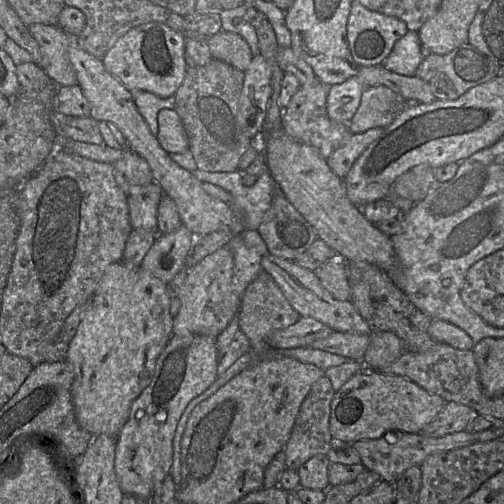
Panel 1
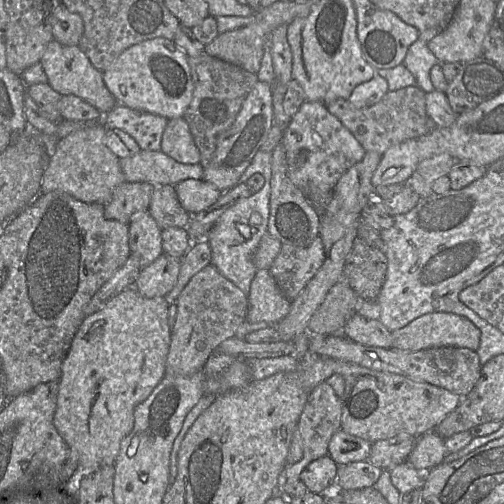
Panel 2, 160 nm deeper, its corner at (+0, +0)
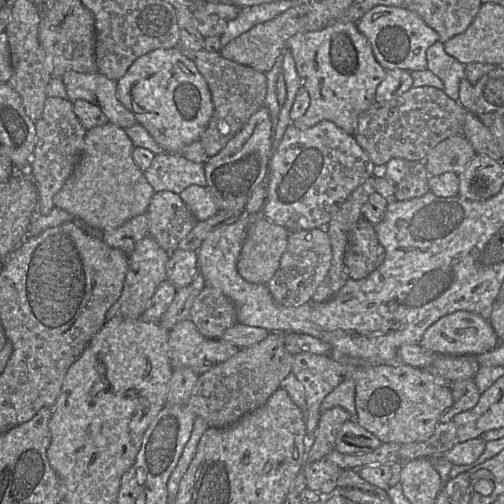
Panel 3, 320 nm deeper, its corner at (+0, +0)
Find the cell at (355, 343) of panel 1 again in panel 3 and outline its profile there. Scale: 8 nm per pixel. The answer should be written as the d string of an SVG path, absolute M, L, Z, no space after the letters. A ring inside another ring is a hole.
M190 318L178 322L169 332L169 358L173 369L187 367L201 375L239 350L224 340L204 337Z

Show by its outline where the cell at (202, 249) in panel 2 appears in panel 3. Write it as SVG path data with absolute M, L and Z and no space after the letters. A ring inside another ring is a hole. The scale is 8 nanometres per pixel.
M198 272L189 285L177 290L172 303L159 322L165 330L170 332L175 324L190 318L193 302L204 286L205 279Z

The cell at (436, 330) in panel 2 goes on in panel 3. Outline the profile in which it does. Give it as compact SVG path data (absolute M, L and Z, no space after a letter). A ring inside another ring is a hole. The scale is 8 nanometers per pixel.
M459 310L441 317L430 325L424 332L419 344L437 354L478 356L492 351L500 344L500 340L489 320L479 314Z

